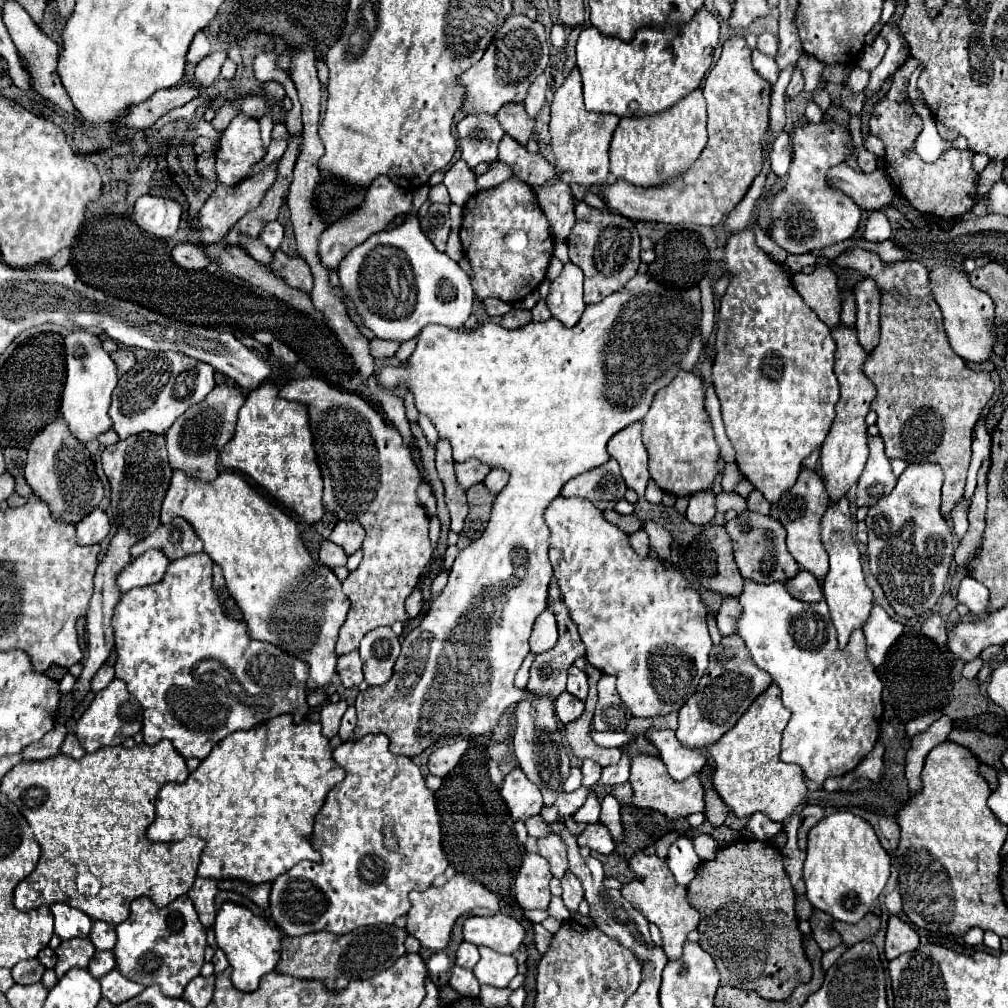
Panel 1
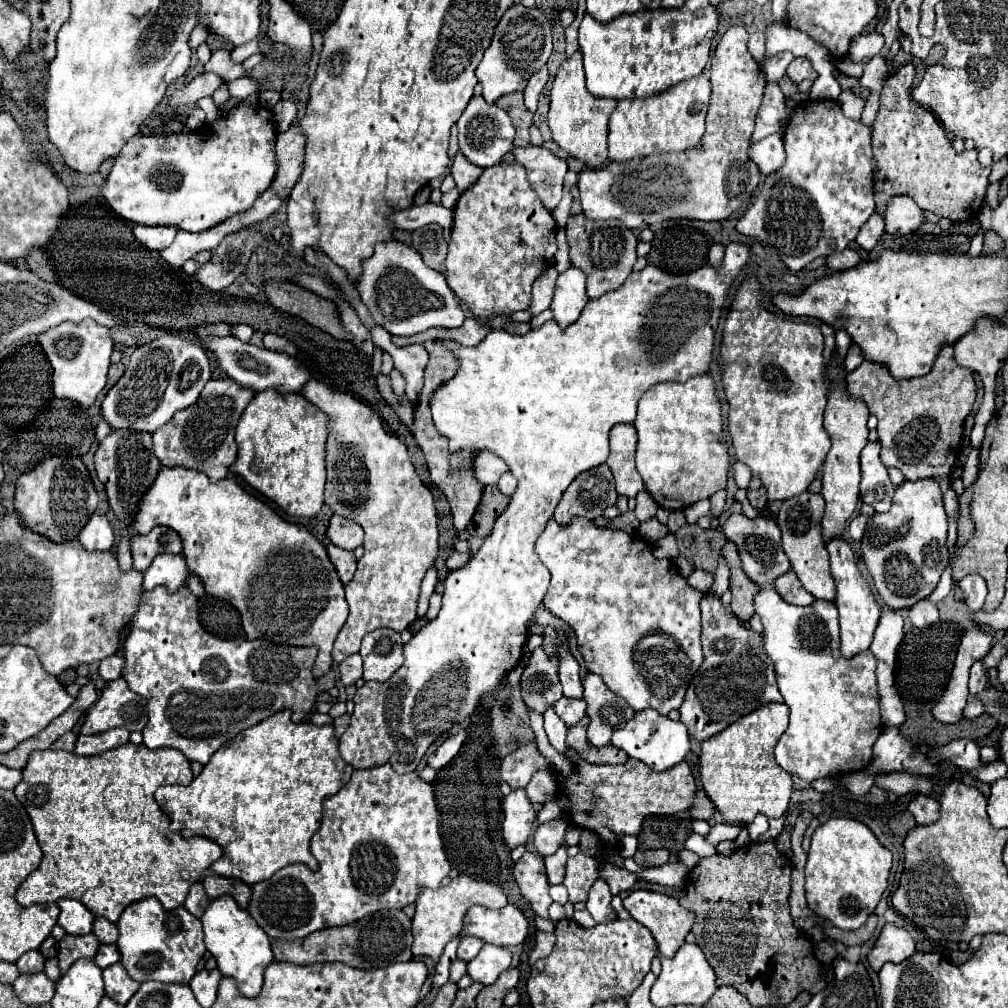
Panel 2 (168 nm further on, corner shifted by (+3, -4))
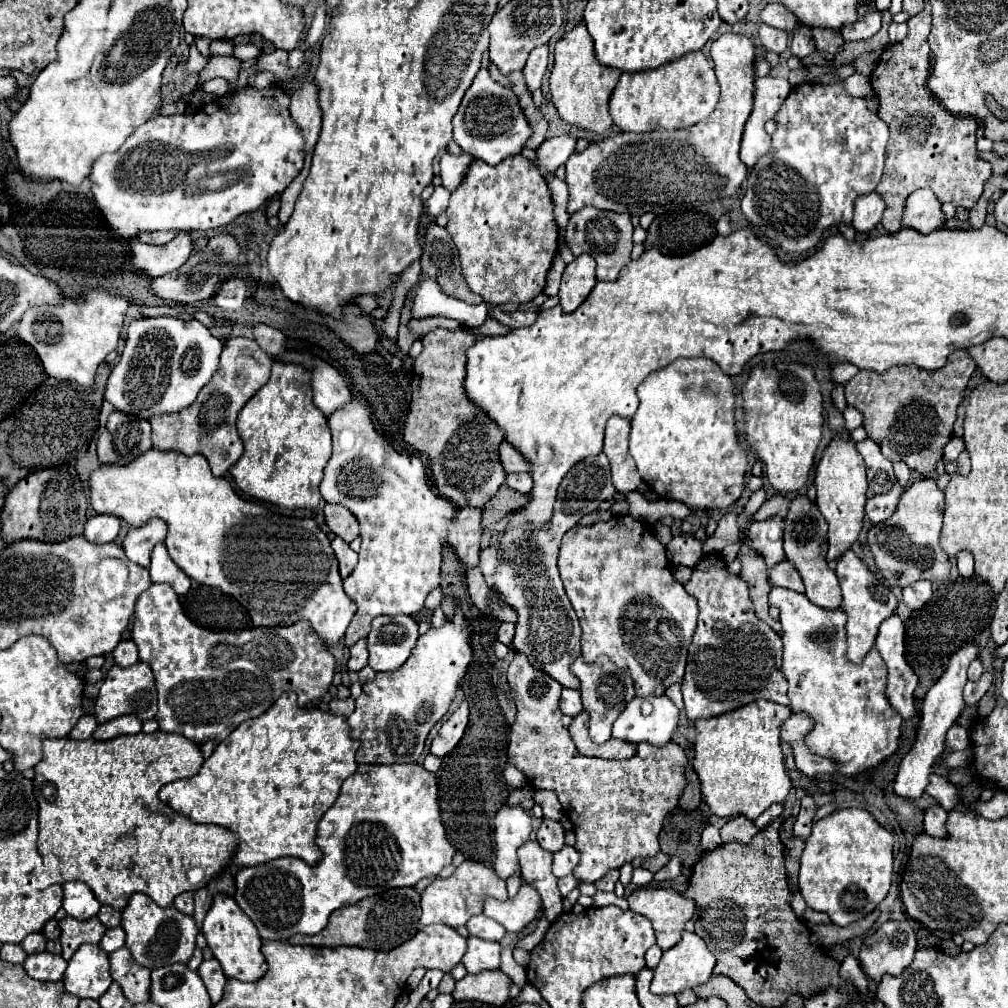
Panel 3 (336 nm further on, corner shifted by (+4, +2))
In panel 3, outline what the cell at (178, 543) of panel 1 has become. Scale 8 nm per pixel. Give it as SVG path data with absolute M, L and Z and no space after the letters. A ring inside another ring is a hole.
M151 519L147 525L131 529L123 541L125 555L133 563L141 567L149 567L151 549L157 543L163 543L163 535L167 535L167 525L163 525L163 521L159 519Z

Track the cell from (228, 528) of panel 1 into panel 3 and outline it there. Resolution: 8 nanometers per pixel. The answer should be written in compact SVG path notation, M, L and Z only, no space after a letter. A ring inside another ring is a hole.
M151 449L139 457L135 457L131 463L127 465L99 465L97 469L93 469L89 473L89 489L91 489L91 507L95 509L95 513L113 513L117 517L121 517L123 521L127 521L131 527L143 527L151 517L159 517L167 523L167 537L165 537L165 547L169 551L169 557L195 581L199 581L201 585L209 585L209 587L217 587L229 595L233 595L251 615L253 619L253 625L255 627L277 627L277 625L291 625L299 619L307 619L311 621L311 625L315 627L315 631L319 633L319 637L323 637L327 641L327 647L335 645L343 635L345 635L345 629L349 625L349 621L353 619L355 611L357 611L357 605L355 601L343 591L343 585L341 585L341 577L339 577L339 569L337 569L337 559L335 559L335 553L331 549L331 543L327 539L327 535L319 529L319 525L313 521L313 519L293 519L293 517L283 517L283 515L277 515L277 513L271 513L269 509L265 509L263 505L259 503L251 503L243 497L239 497L227 479L223 477L213 477L211 469L209 469L209 463L203 455L183 455L179 451L159 451L159 449Z

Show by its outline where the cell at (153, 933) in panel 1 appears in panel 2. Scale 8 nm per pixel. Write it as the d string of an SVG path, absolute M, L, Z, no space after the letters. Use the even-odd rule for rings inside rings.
M146 897L128 905L116 923L120 937L116 941L120 951L120 963L126 973L138 981L162 981L162 983L182 983L188 985L196 973L196 965L206 953L202 923L184 907L166 911L160 901Z

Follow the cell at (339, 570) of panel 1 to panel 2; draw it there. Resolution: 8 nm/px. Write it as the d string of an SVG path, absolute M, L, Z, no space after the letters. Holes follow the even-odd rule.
M328 545L326 551L328 551L328 557L330 557L332 565L336 567L336 571L338 571L338 575L340 575L340 581L346 585L346 583L352 579L354 571L356 571L354 553L344 551L344 549L338 549L336 545Z

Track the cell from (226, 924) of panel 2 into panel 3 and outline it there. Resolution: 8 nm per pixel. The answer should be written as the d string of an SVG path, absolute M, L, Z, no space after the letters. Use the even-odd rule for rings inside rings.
M223 893L219 897L215 897L215 901L203 921L203 935L227 977L233 977L239 981L257 981L265 975L267 963L261 953L261 937L259 937L255 925L251 925L251 919L241 911L241 907L235 903L233 897L223 895Z

